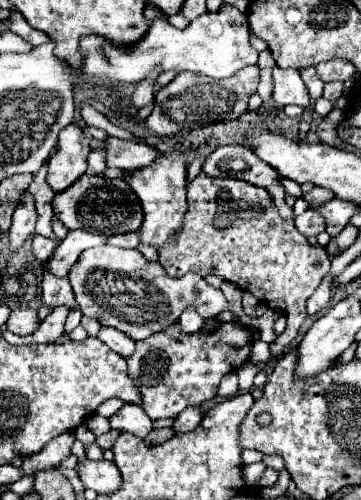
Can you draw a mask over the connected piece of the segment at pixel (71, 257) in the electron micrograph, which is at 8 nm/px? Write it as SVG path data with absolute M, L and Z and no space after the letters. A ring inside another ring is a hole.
M71 230L69 236L65 240L61 240L61 244L55 250L55 254L47 260L47 268L57 278L67 278L71 266L77 262L79 254L85 248L101 246L105 242L107 242L107 236L91 234L91 232L85 232L85 230Z

